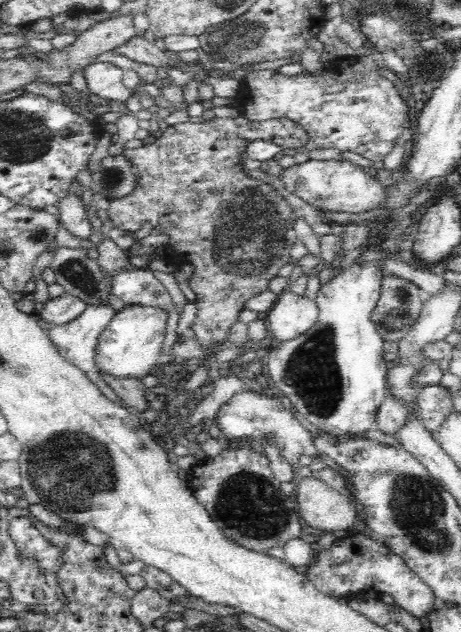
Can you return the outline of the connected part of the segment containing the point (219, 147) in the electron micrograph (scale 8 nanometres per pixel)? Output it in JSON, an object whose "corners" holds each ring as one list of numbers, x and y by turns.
{"corners":[[244,115,238,117,213,117,213,119,207,119,206,121,201,121,201,123,193,122,182,122,175,124,174,126,163,126,161,137,155,138,153,143,148,145,142,145,138,148,125,149,125,154,128,155,128,159,134,165,135,171,139,174,139,185,133,189,131,195,123,197,123,199,115,199,115,201,109,201,109,216,113,225,126,232,137,231,143,227,145,221,151,223,152,231,155,234,166,234,169,235,169,241,167,244,171,245,173,253,169,255,172,257,172,261,176,263,188,262,193,264,193,275,188,280,189,287,196,295,196,318,192,323,191,331,195,334,195,339,199,341,202,347,217,347,217,345,222,344,226,341,227,335,230,331,231,325,239,321,238,316,241,311,243,311,247,301,251,297,259,295,262,291,268,288,268,283,271,278,277,276,281,267,291,261,290,251,297,241,296,231,293,228,295,219,297,218,295,212,291,209,291,206,285,201,285,198,279,195,269,184,263,182,262,180,256,180,251,176,247,175,243,165,241,164,241,155,246,149,246,145,253,141,265,141,273,142,277,145,285,146,288,152,294,152,295,150,303,147,307,141,309,141,309,134,307,130,301,127,301,124,294,122,289,118,281,119,268,119,265,121,255,121,250,120]]}

